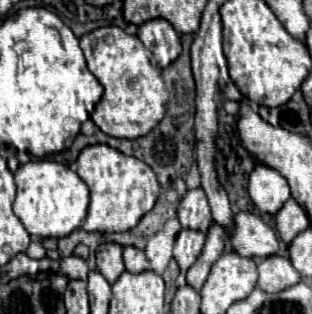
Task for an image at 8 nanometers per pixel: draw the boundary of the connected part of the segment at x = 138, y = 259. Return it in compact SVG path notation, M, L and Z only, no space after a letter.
M124 247L124 265L130 273L144 273L150 269L150 263L144 255L144 251L136 247Z

